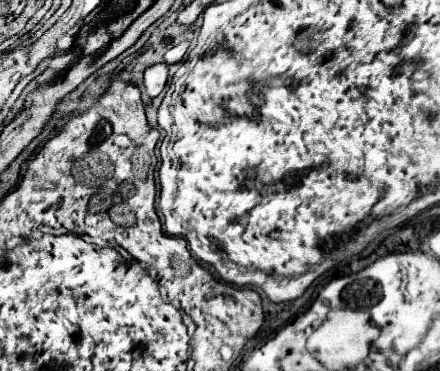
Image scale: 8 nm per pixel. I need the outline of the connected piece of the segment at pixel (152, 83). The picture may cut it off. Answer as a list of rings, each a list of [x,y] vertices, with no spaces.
[[[155,64],[155,66],[149,66],[145,70],[143,88],[145,88],[149,98],[155,98],[157,94],[161,94],[161,90],[167,84],[167,74],[169,74],[169,66],[167,64]]]

